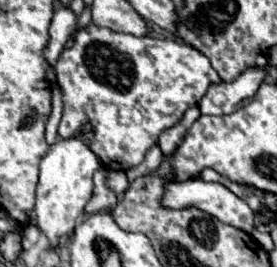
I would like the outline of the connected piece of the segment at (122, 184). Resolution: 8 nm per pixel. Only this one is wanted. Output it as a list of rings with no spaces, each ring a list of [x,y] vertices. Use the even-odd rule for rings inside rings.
[[[108,171],[106,183],[108,183],[108,187],[110,187],[114,193],[118,193],[118,195],[122,195],[122,193],[128,189],[128,179],[126,179],[124,171]]]

